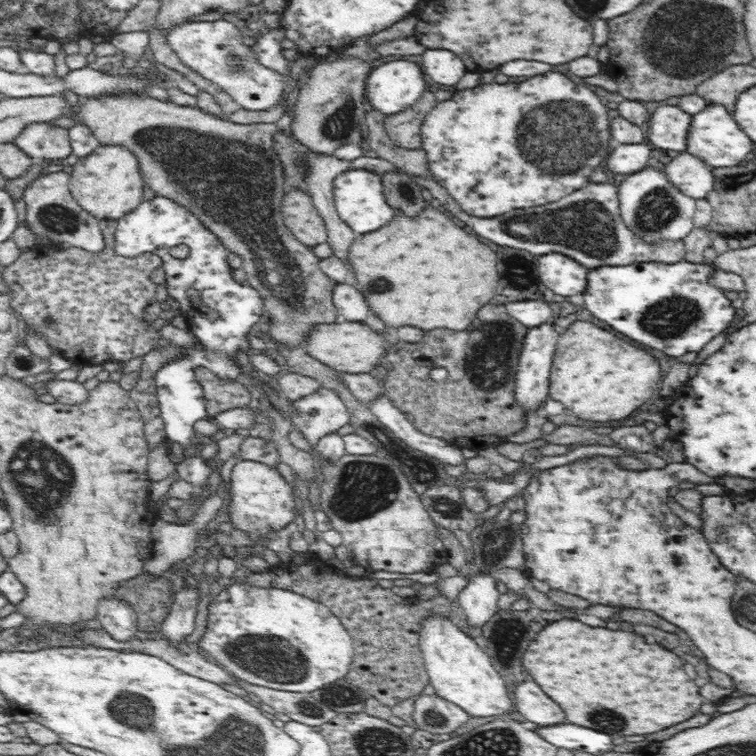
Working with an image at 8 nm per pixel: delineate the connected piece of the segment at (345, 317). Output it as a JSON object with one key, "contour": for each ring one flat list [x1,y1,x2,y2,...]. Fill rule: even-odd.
{"contour":[[350,281,344,284,335,283,332,302,337,308,336,323,370,321,370,308,366,306,364,295]]}

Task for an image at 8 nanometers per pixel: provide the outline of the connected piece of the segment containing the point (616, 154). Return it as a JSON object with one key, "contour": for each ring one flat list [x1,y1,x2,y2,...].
{"contour":[[614,144,608,154,606,165,616,174,632,174,648,166,650,148,640,144]]}

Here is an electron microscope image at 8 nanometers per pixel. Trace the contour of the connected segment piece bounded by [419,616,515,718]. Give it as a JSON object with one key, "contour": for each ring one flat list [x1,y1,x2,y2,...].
{"contour":[[432,616,423,621,419,648,435,694,459,706,472,718,486,718,515,712,514,702,504,686,502,675,494,668,484,647,458,629,450,618]]}

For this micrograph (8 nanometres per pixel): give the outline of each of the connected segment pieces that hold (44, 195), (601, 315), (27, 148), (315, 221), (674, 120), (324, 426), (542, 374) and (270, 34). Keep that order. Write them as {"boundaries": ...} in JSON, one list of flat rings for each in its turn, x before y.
{"boundaries":[[[65,171,51,172,32,180,23,193,26,203,26,220,34,234,44,238,58,240,88,252,98,253,104,250,105,240,100,228,101,219,84,210,71,195,70,175]],[[685,260,674,264,634,262,632,266,600,266,589,269,588,288,581,296,586,308,612,330,644,348,678,358,686,352,700,352,736,318,732,301,710,283,712,274,712,266]],[[51,123,26,126,14,144,35,161,60,161,73,154,69,130]],[[288,188,281,206,283,222,296,239,313,247,327,242,324,219,313,205,311,196,302,189]],[[660,105,649,115,648,135,650,143,662,150,684,153,692,115,676,105]],[[320,388,314,394,308,394,301,400,294,401,295,414,292,418,294,427,302,432,311,445,350,422,350,414,344,402,332,389]],[[552,320,528,329,528,334,524,336,524,344,522,344,518,360,518,372,515,375,514,395,516,395,515,402,518,402,525,412,534,411,536,413,538,407,550,398,550,374,553,366,552,358,556,352,556,340,558,340,558,332,554,330]],[[271,28,266,34,256,38,255,44,250,46,250,49,256,53,258,63,286,75,289,72,290,62,282,56,283,48,280,44,284,38,286,39,286,33,283,28]]]}

